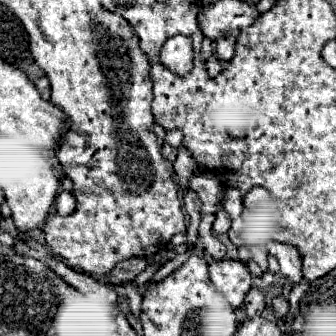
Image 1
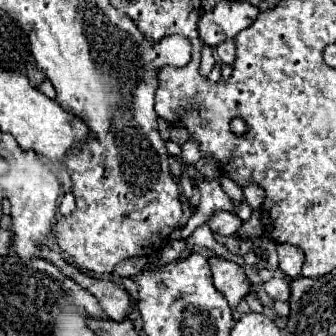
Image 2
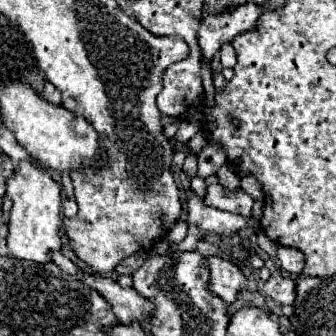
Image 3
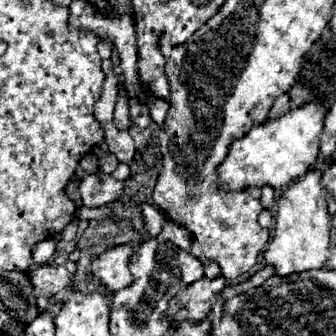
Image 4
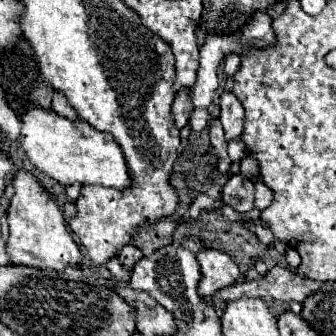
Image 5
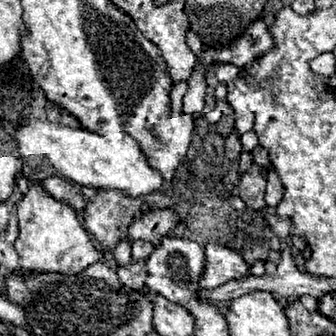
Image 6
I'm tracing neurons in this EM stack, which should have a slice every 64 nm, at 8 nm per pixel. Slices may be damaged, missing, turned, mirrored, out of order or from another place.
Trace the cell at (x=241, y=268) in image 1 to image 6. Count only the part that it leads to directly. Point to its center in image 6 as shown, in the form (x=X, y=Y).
(x=224, y=265)

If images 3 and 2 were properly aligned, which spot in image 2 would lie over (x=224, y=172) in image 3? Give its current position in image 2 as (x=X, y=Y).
(x=224, y=172)

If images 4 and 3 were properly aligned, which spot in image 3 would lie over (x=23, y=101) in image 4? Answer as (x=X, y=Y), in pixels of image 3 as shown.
(x=311, y=109)

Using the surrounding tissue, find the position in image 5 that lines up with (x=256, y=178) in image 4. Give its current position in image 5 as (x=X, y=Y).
(x=80, y=170)

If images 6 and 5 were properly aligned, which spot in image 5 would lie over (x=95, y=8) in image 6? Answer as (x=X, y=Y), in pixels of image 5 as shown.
(x=106, y=6)

